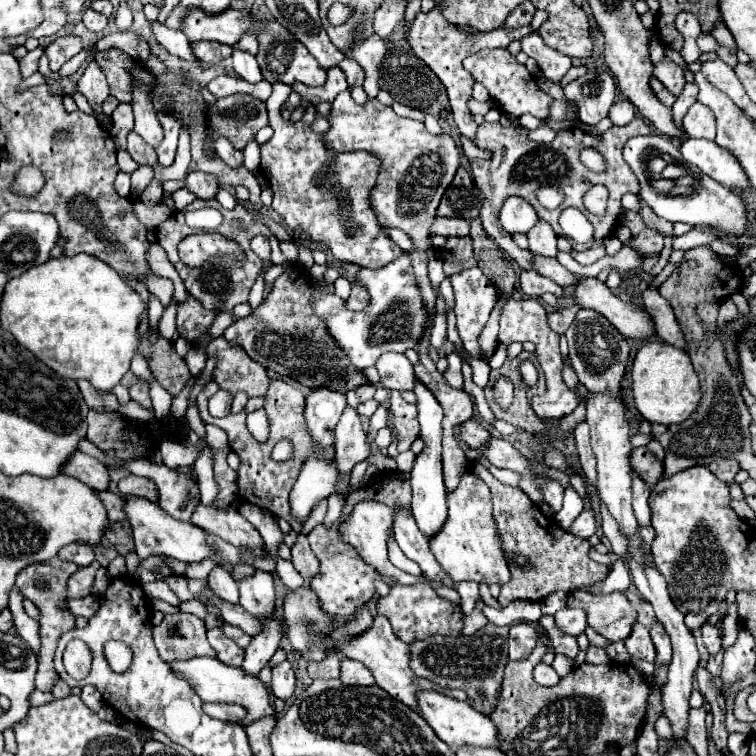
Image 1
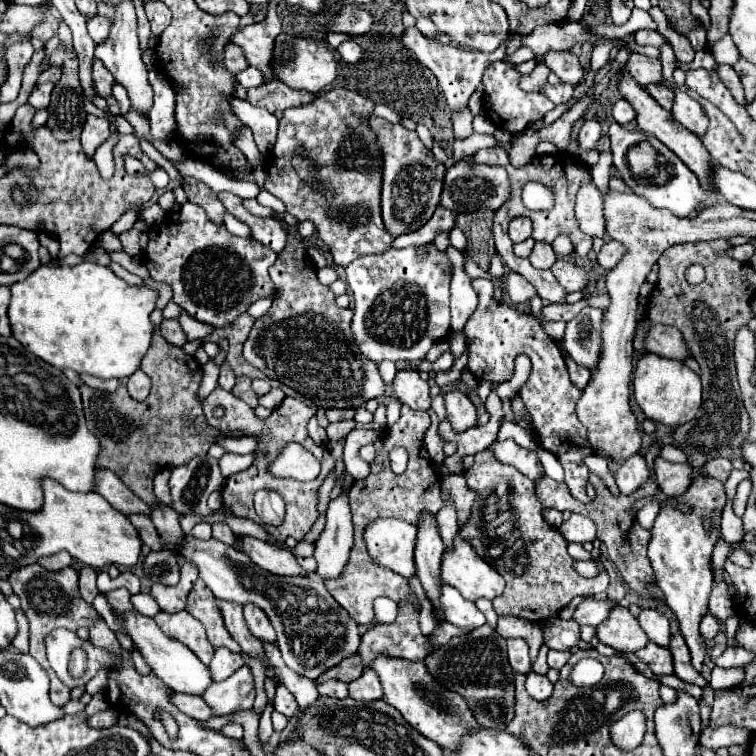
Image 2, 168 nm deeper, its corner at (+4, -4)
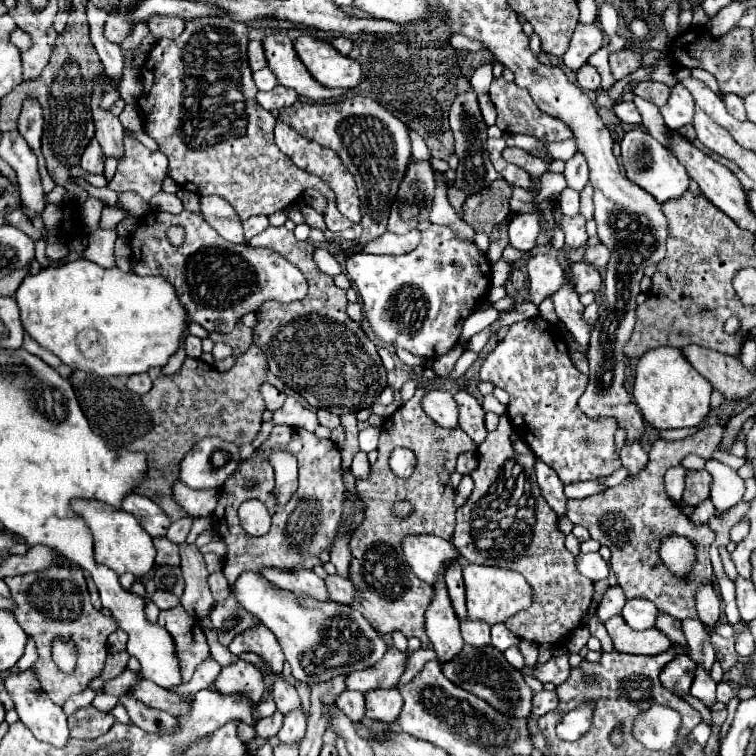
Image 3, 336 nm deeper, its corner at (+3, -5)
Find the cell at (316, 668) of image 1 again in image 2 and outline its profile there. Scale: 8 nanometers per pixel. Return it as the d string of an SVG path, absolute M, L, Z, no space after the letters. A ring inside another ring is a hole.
M326 680L322 684L316 684L320 696L332 696L332 698L346 698L348 686L342 680Z

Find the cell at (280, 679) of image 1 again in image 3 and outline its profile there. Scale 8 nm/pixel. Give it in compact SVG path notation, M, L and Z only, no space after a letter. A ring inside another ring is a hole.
M289 713L289 717L285 717L281 731L277 733L277 737L281 739L281 743L293 745L293 743L301 743L305 737L305 715L303 713Z

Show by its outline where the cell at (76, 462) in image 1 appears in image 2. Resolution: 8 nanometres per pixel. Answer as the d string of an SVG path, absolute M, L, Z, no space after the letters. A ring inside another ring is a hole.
M96 468L96 484L94 492L104 496L112 508L118 508L122 514L148 514L148 504L142 502L136 494L132 494L130 488L126 488L114 472L106 468Z

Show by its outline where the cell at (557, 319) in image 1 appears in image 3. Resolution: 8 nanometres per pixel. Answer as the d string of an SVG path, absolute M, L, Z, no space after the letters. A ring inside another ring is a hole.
M533 255L527 261L529 295L535 305L551 297L565 283L565 271L553 255Z

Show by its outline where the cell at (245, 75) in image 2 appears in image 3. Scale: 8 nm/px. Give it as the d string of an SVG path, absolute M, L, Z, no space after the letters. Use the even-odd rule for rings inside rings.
M269 67L253 73L253 79L255 79L259 91L271 91L273 87L277 87L277 77L275 77L275 73Z

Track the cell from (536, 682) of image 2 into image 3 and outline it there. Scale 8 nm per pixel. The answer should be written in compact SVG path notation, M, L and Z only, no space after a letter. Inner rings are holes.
M543 689L543 691L535 693L535 697L533 697L533 711L531 711L531 713L533 713L535 717L541 717L541 715L553 711L557 705L559 705L557 693Z

